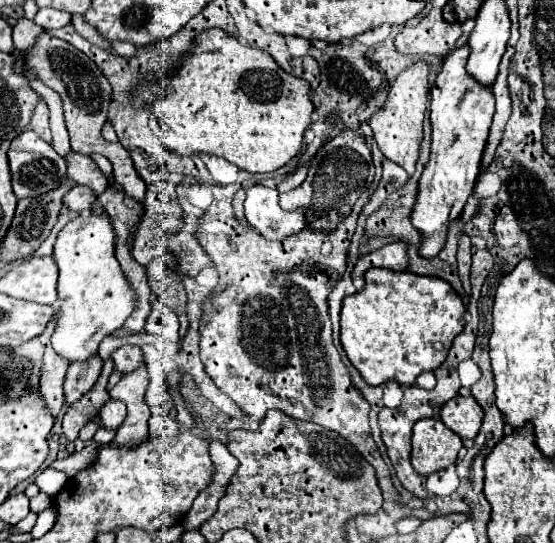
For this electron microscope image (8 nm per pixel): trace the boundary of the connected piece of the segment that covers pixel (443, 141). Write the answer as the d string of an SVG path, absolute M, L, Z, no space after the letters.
M469 45L451 51L443 59L441 71L431 87L431 159L419 179L419 193L411 213L413 225L423 233L421 257L435 257L443 249L449 223L461 215L467 199L471 197L495 113L493 91L491 87L485 91L485 87L477 87L477 83L469 79L469 73L465 71L467 57Z

